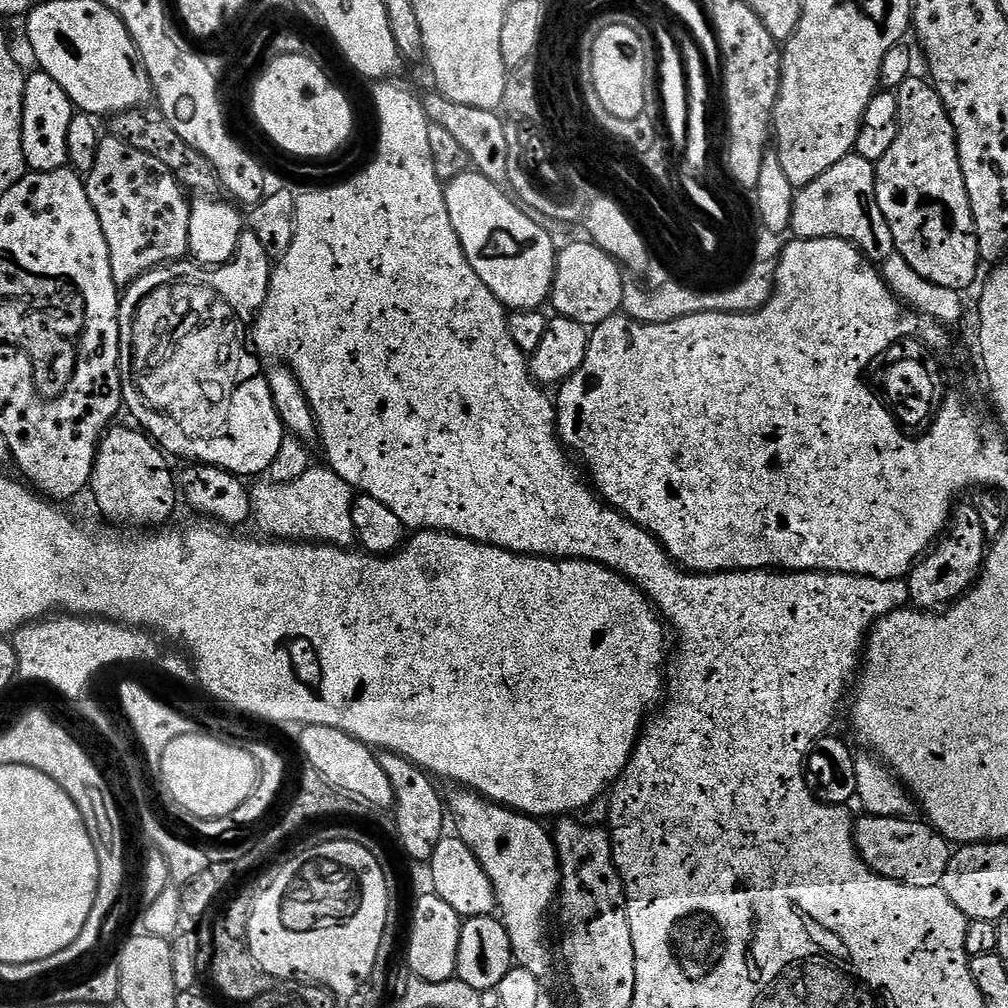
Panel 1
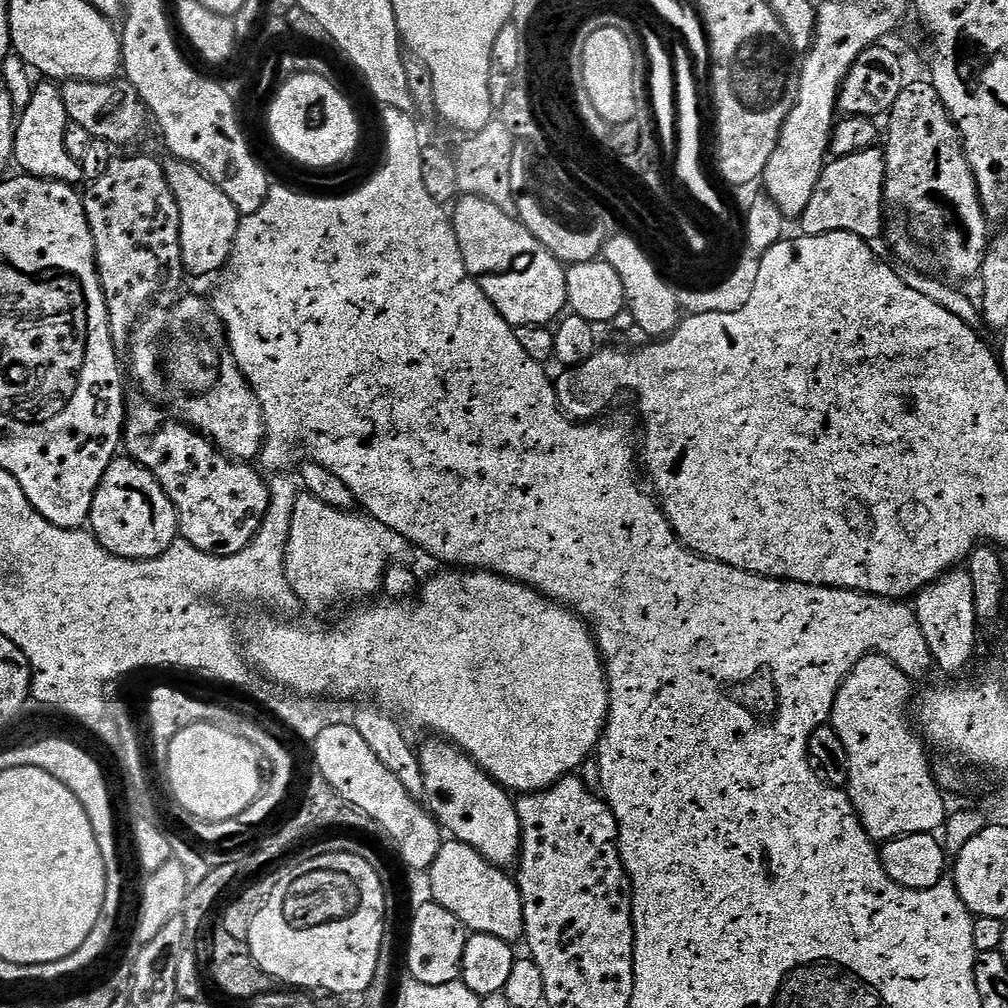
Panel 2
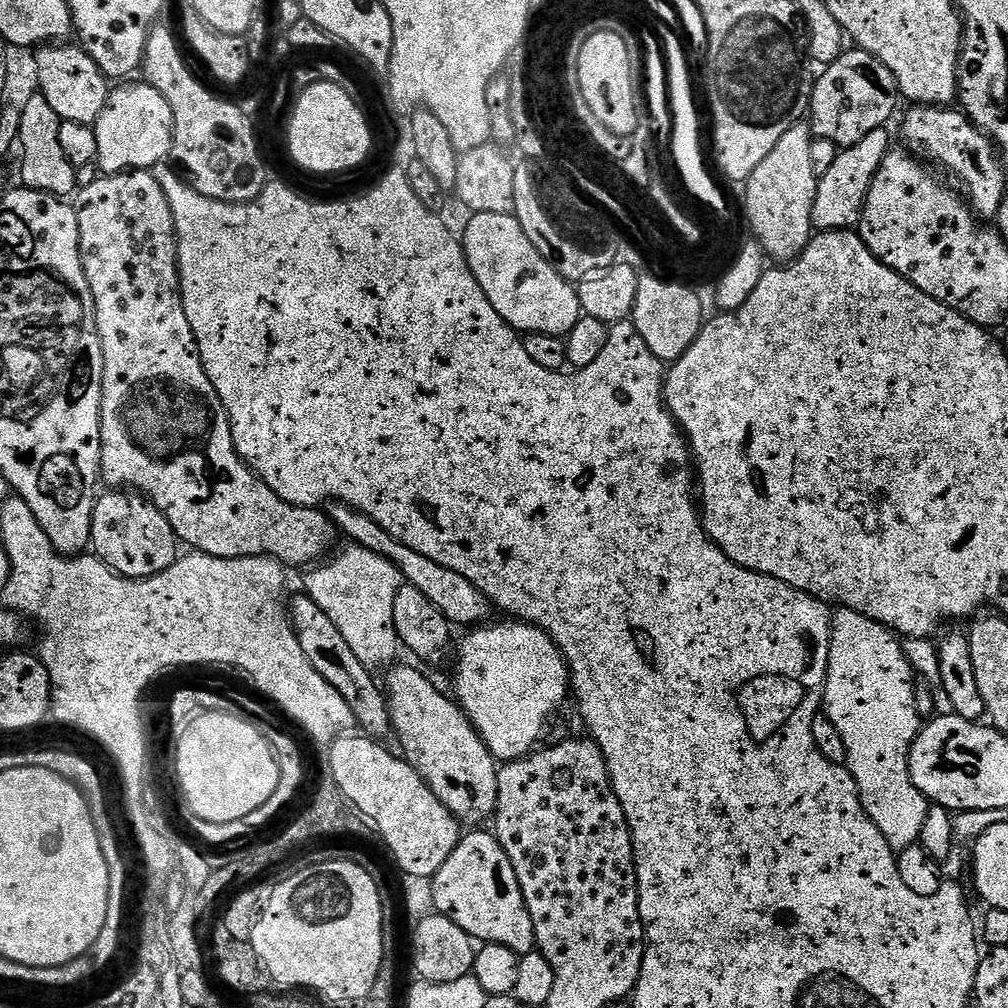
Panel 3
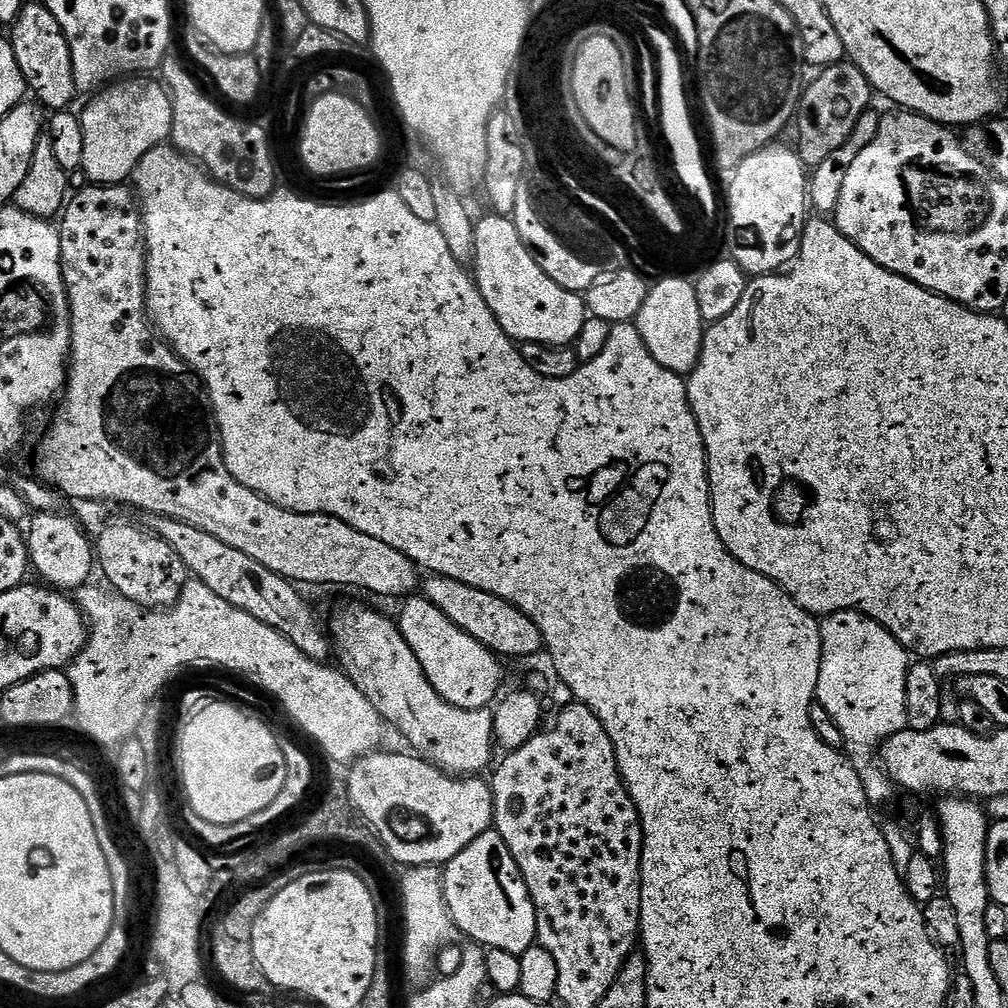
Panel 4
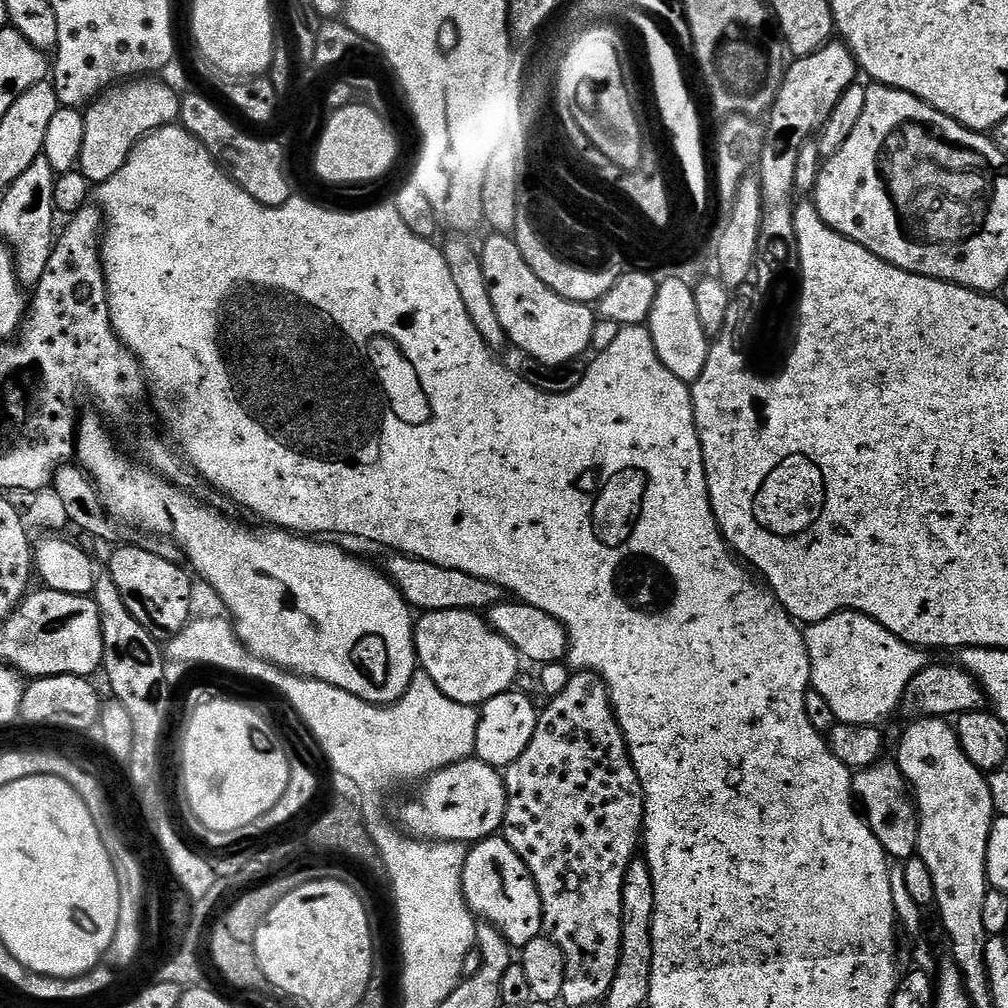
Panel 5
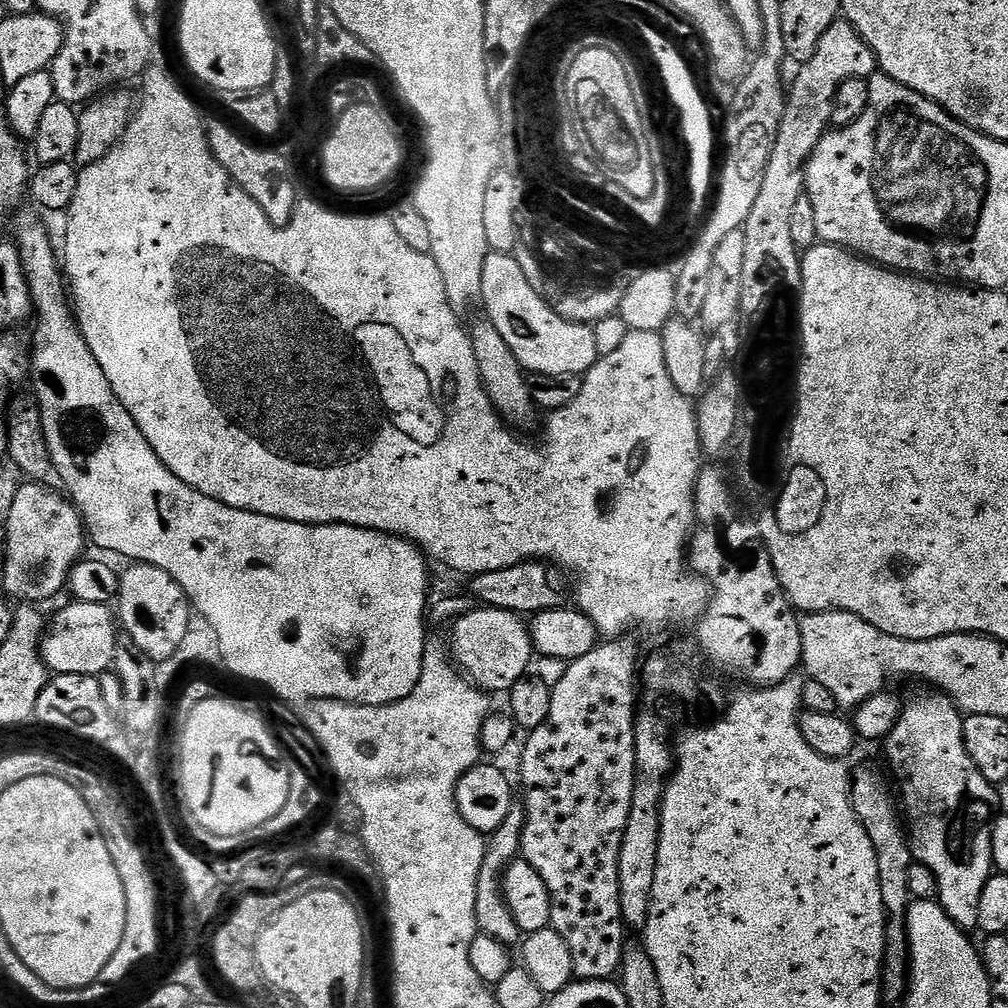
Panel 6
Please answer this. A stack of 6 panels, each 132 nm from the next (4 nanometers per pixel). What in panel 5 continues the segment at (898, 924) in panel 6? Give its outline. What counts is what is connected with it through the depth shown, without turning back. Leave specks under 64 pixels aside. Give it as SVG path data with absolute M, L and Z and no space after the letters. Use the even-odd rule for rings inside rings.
M881 760L857 771L853 775L852 790L884 852L898 862L911 859L919 849L919 813L899 765L892 760Z

